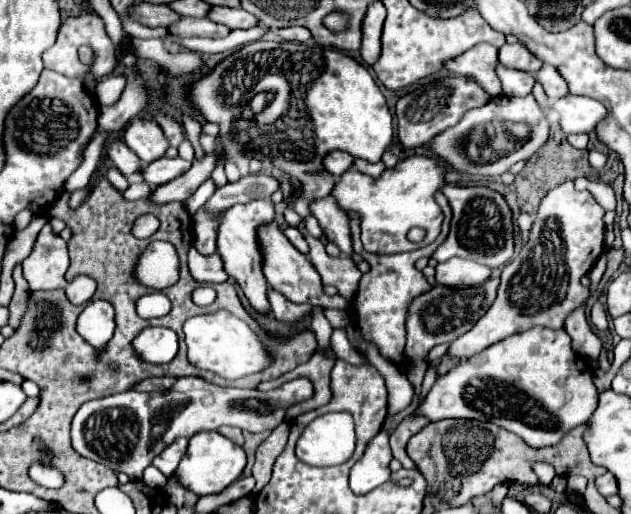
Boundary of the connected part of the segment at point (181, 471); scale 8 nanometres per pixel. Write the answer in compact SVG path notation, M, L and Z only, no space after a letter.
M201 432L189 438L187 452L179 462L177 470L173 472L173 476L183 488L191 490L198 496L207 496L223 492L231 482L235 482L241 476L243 468L245 468L245 452L241 446L235 446L219 432Z

